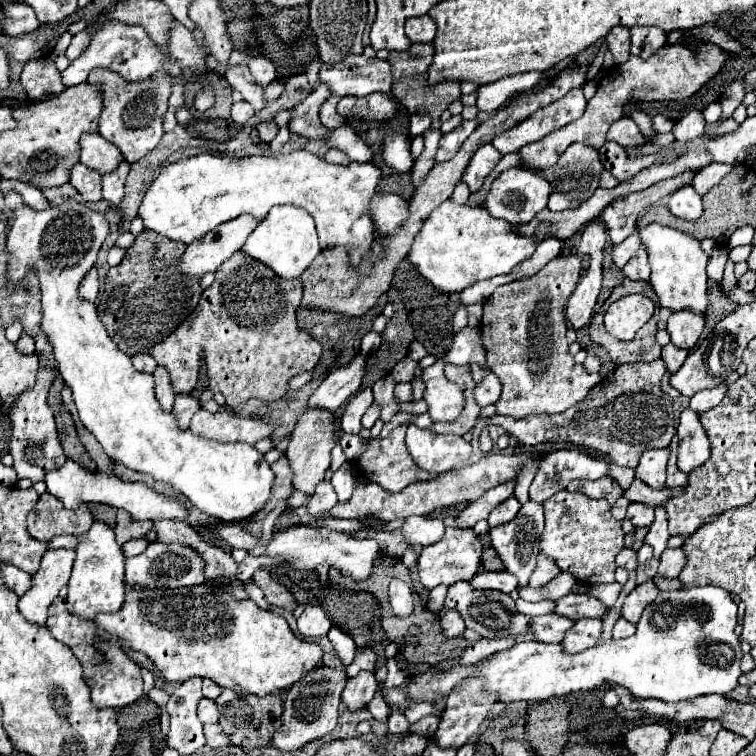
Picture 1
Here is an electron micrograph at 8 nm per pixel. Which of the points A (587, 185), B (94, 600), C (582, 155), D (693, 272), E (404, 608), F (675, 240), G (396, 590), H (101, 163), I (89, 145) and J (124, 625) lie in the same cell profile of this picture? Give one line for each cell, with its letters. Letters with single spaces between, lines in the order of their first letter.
A C
B
D F
E G
H I
J

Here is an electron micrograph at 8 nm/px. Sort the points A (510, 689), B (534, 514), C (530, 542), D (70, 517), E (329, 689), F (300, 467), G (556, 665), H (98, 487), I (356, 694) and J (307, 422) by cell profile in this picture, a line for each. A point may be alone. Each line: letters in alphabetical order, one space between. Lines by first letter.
A G
B C
D
E
F J
H
I

